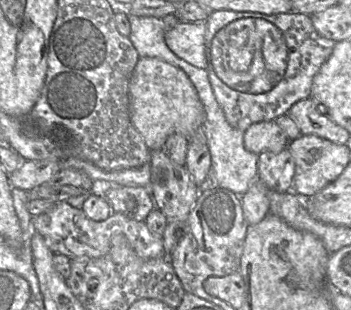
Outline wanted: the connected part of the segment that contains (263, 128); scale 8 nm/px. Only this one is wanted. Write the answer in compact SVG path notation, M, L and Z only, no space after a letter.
M274 120L254 123L244 131L246 150L257 155L262 152L279 153L287 148L289 142Z

